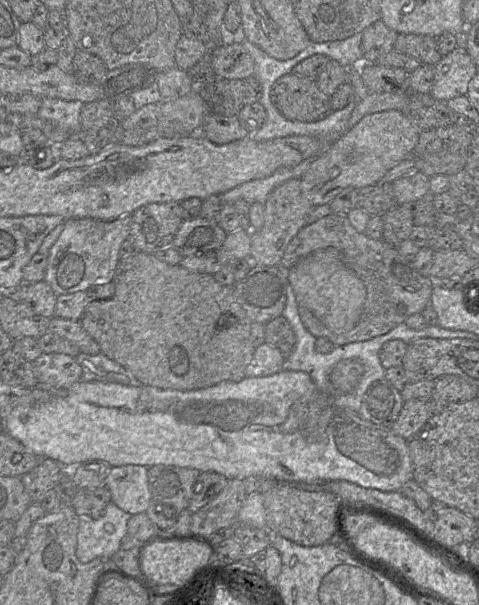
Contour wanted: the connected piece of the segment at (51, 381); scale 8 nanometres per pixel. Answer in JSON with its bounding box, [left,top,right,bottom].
[33,353,82,388]

